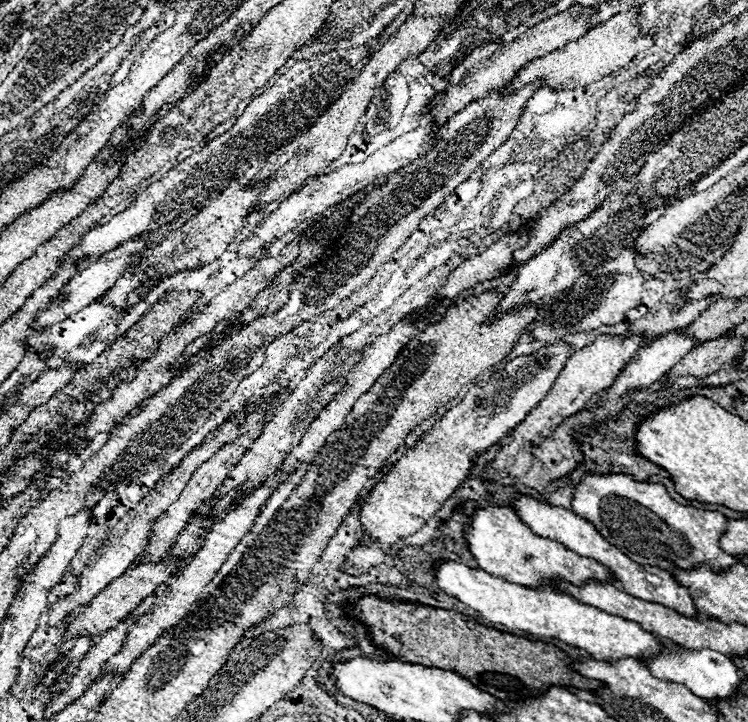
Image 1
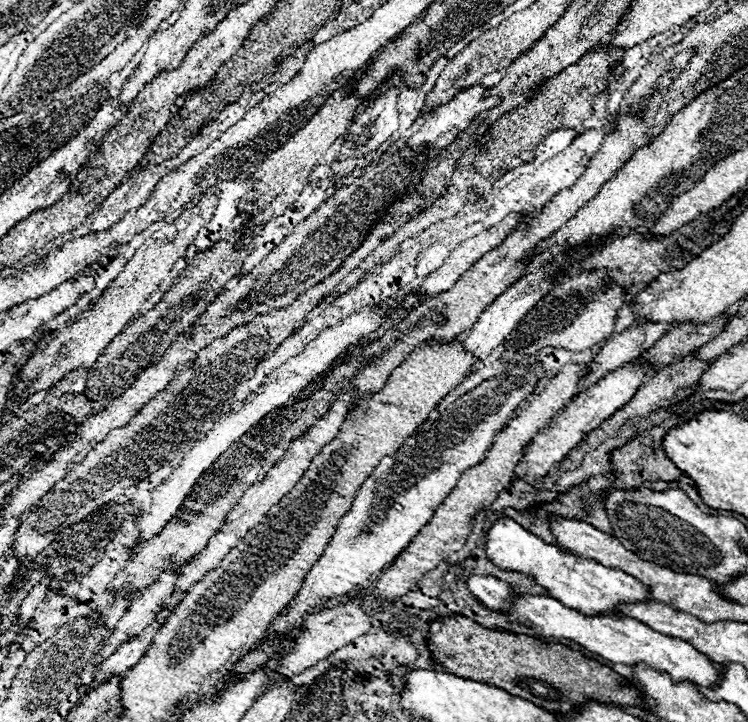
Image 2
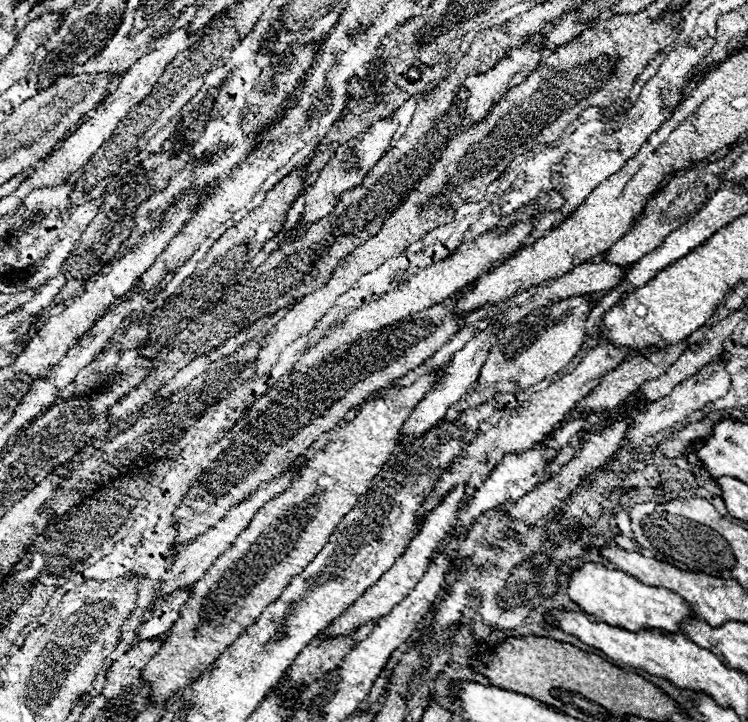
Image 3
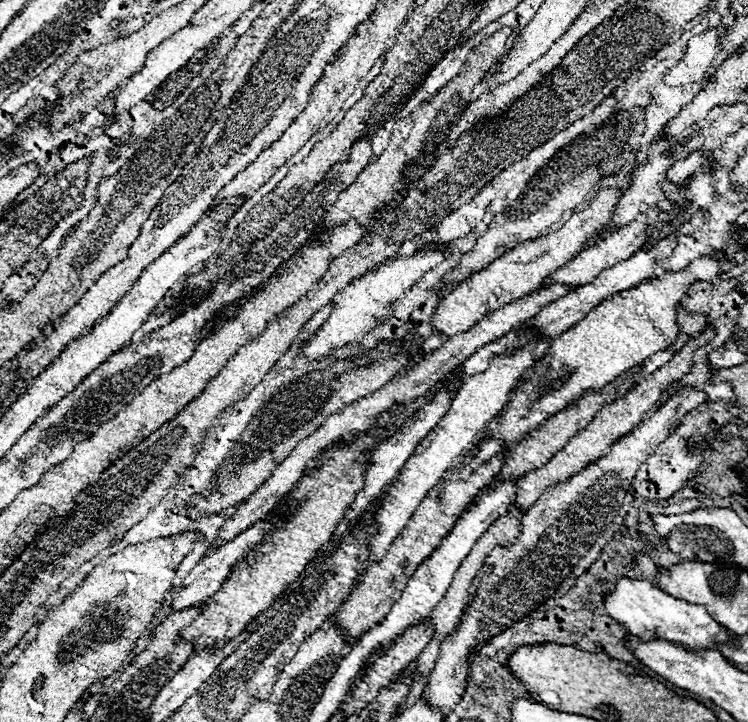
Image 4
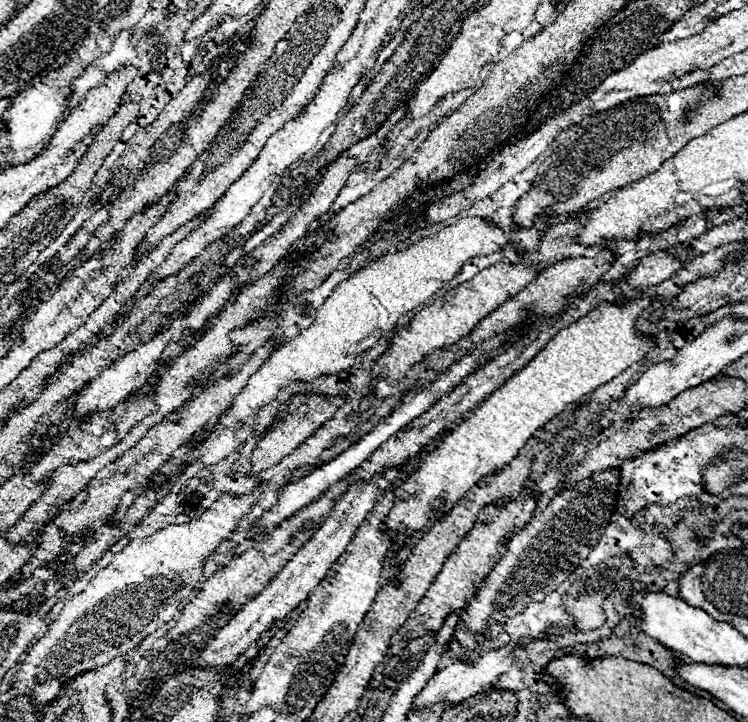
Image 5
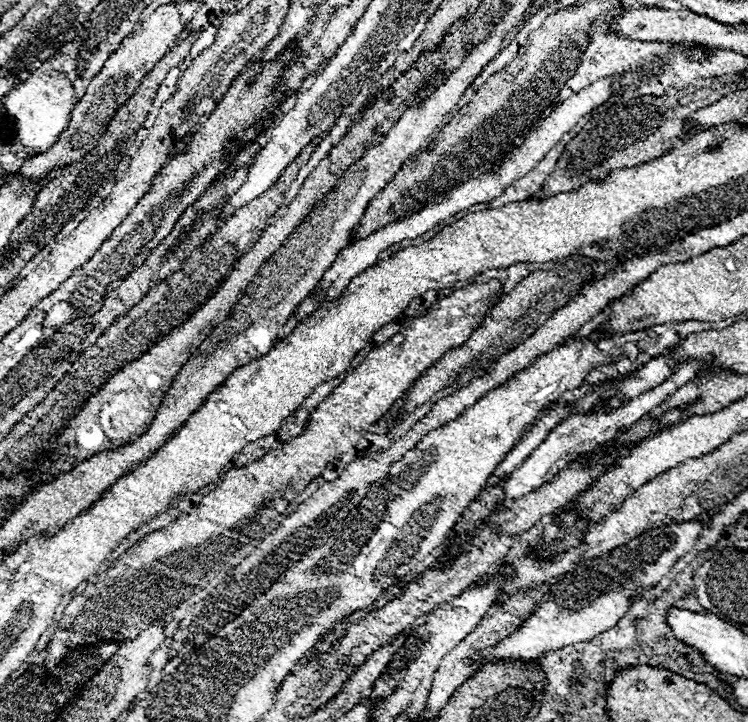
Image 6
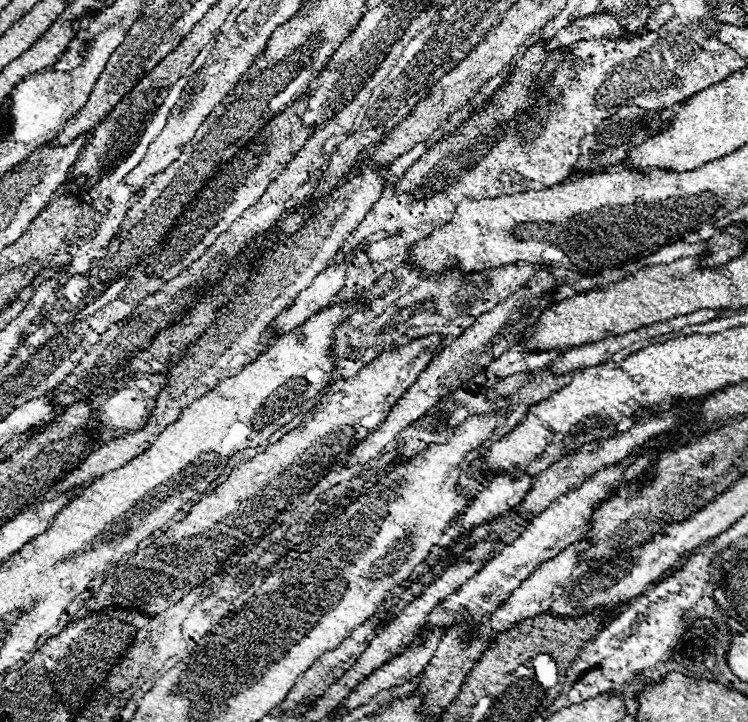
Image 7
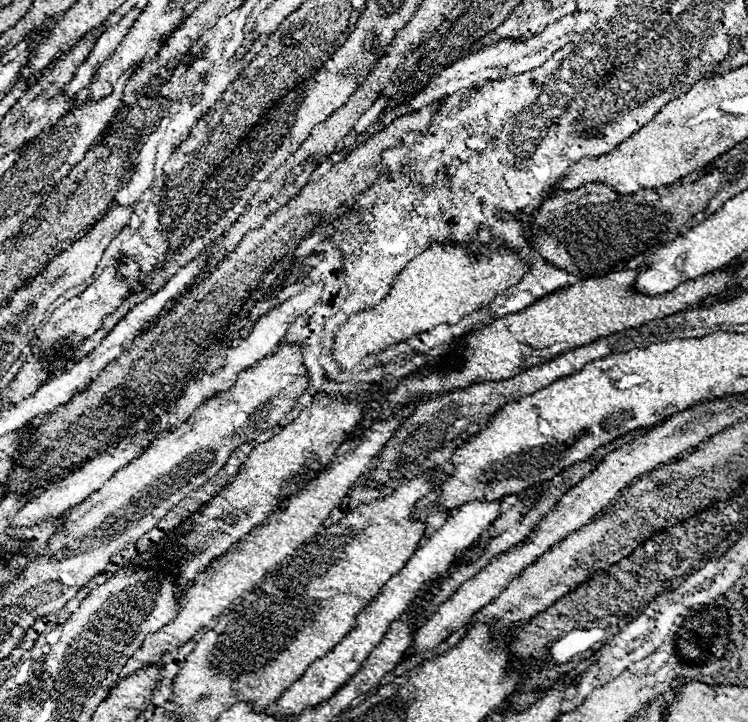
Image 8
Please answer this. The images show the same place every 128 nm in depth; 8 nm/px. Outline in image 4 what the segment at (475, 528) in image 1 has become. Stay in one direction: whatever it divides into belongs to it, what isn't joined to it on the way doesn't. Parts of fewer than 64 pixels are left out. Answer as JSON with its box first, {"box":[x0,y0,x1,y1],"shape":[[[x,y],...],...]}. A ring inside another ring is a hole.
{"box":[604,576,732,650],"shape":[[[620,576],[614,584],[614,588],[604,596],[604,608],[610,618],[620,622],[630,630],[630,634],[640,636],[644,640],[650,638],[664,638],[672,640],[674,644],[688,646],[694,650],[702,648],[716,648],[718,642],[728,642],[732,632],[724,626],[716,624],[706,608],[698,604],[690,604],[686,600],[674,598],[660,588],[652,586],[648,580],[630,580],[626,576]]]}

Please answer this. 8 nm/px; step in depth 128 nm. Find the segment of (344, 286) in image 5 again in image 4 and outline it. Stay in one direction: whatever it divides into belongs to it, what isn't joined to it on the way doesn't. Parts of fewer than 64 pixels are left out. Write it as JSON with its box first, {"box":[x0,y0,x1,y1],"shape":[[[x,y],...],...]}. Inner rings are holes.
{"box":[304,244,444,358],"shape":[[[430,244],[426,248],[426,252],[410,256],[410,258],[400,258],[394,262],[386,262],[380,264],[378,270],[368,272],[364,278],[356,278],[346,290],[342,290],[334,300],[332,300],[332,312],[326,318],[326,322],[322,324],[320,332],[316,334],[316,338],[304,346],[304,354],[310,358],[322,358],[328,356],[332,348],[338,346],[346,346],[346,344],[354,344],[360,342],[362,336],[376,324],[376,320],[386,318],[388,316],[388,304],[396,298],[400,298],[424,272],[436,268],[438,262],[444,260],[442,252],[430,250],[434,244]]]}

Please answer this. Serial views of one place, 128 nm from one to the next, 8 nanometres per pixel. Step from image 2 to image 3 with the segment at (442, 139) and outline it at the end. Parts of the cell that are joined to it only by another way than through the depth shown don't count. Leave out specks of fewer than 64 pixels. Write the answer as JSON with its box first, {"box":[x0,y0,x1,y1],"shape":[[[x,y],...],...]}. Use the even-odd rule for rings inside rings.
{"box":[464,32,544,122],"shape":[[[540,32],[538,36],[534,36],[532,40],[528,40],[526,44],[522,44],[522,48],[514,50],[510,54],[510,58],[506,60],[500,60],[490,72],[486,74],[480,74],[480,76],[470,76],[466,78],[466,84],[464,88],[468,90],[468,100],[466,100],[466,110],[464,110],[464,118],[470,118],[470,122],[480,122],[488,116],[490,108],[512,88],[512,86],[518,86],[522,84],[522,80],[526,80],[526,76],[530,76],[530,72],[540,64],[542,60],[542,50],[538,48],[538,40],[544,32]]]}

